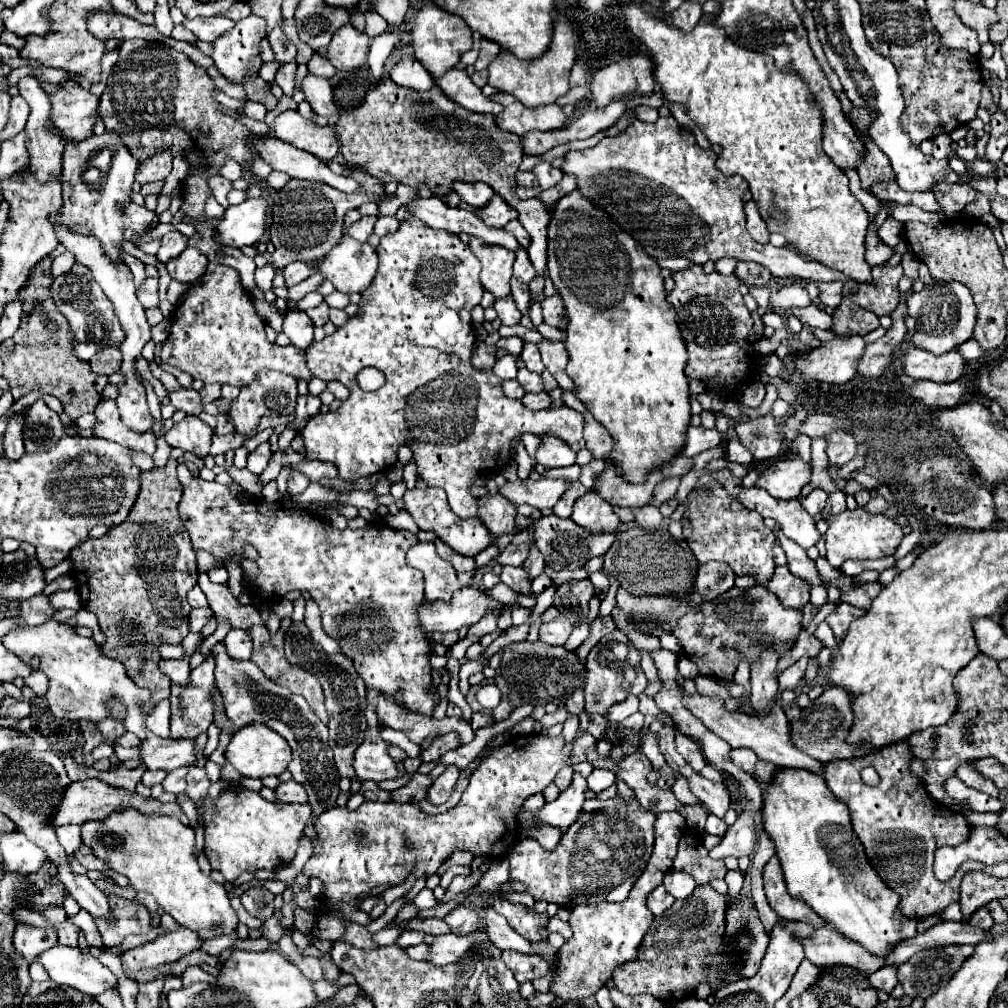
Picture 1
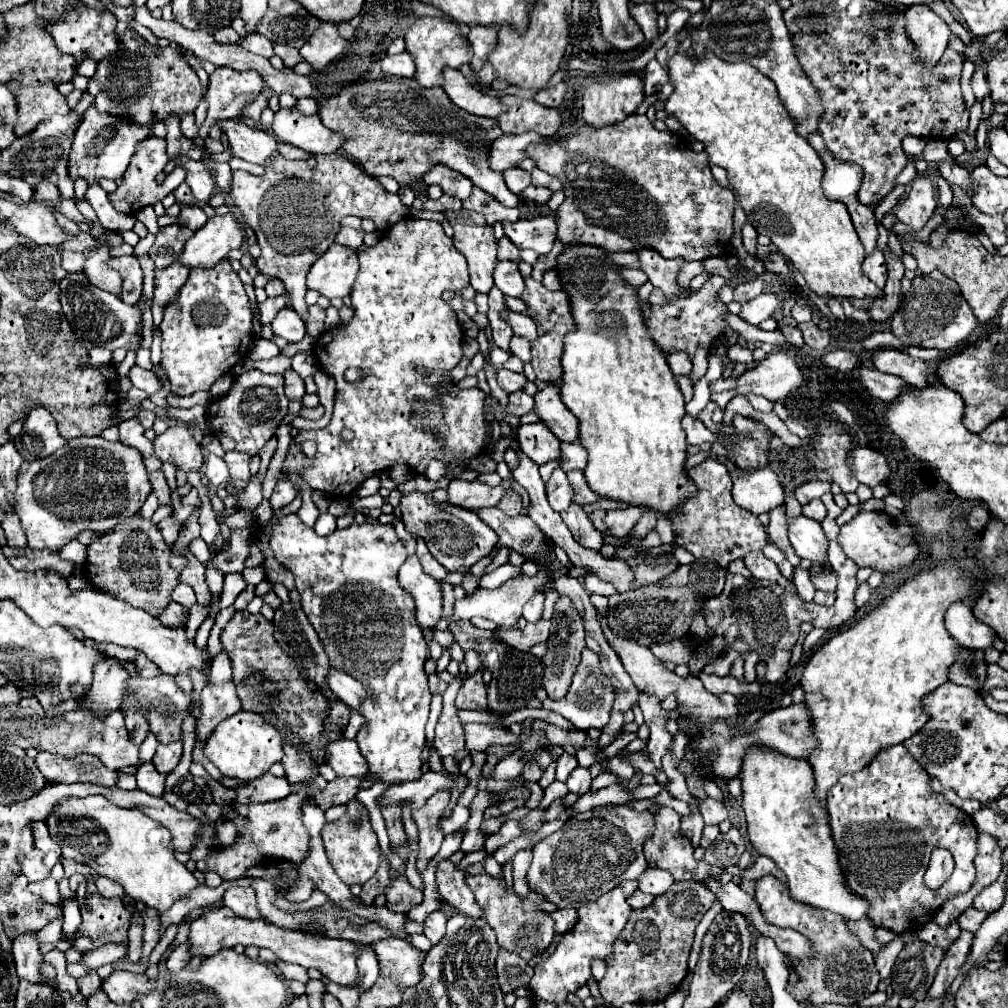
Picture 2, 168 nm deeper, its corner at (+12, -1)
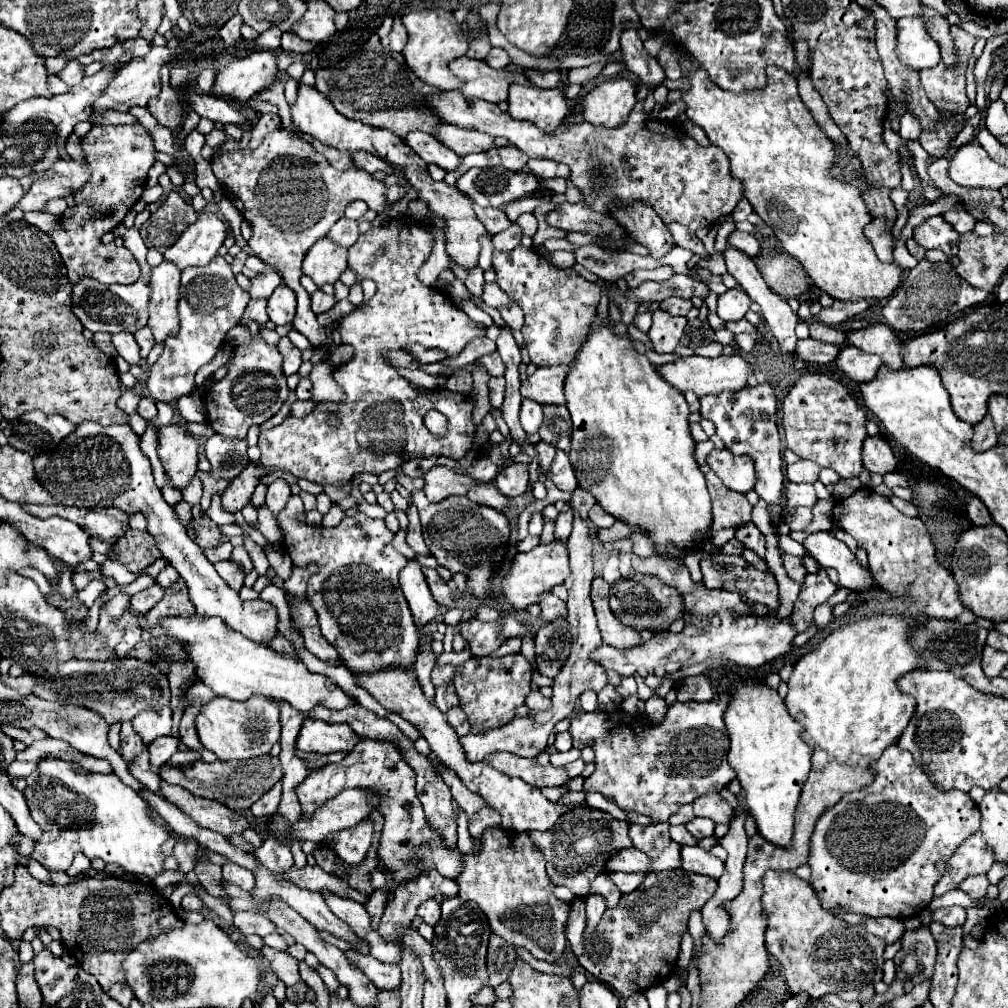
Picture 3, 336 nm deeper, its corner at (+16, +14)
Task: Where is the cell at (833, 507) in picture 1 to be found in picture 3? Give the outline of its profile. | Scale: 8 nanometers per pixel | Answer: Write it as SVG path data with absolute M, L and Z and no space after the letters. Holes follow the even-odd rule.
M788 483L784 489L788 507L814 507L818 501L816 491L810 483Z

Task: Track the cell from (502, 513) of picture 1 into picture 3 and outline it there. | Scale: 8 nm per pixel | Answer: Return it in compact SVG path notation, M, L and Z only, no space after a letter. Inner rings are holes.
M512 463L506 469L502 469L496 477L496 487L506 495L506 497L518 497L526 493L528 487L528 463Z

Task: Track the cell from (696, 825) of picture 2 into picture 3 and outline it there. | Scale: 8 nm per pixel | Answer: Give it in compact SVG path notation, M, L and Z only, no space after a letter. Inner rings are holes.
M684 825L670 827L670 837L672 837L678 845L698 845L698 839L692 837Z

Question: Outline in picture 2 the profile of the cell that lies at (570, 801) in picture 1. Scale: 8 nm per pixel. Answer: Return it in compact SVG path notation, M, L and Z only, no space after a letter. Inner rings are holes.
M564 752L564 754L560 756L560 760L558 760L558 768L556 768L556 780L558 780L558 782L566 782L566 780L568 780L568 776L570 776L570 772L572 772L576 766L578 766L576 758Z

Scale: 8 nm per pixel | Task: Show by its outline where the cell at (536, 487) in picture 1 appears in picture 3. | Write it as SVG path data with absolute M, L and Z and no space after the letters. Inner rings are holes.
M432 467L424 473L424 493L432 503L438 503L450 495L466 495L478 481L466 475L456 475L448 467Z

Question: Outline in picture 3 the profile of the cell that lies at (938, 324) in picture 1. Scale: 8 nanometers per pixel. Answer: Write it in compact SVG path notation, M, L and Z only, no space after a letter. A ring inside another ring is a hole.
M924 259L914 269L910 269L908 277L904 275L902 285L886 301L882 313L894 331L928 331L940 321L946 321L950 315L982 303L986 295L988 293L984 289L976 289L956 275L948 263L930 263Z

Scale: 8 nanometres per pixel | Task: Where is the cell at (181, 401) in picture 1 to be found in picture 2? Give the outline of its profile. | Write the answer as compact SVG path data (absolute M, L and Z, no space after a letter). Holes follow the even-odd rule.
M134 366L134 368L130 370L128 378L132 380L132 384L134 384L136 388L144 390L146 394L154 394L154 392L158 392L158 390L162 388L162 386L160 386L160 380L158 380L150 370L142 370L142 368L138 368L138 366Z

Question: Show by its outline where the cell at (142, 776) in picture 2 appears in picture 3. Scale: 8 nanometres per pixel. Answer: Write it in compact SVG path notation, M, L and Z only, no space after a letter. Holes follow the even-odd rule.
M158 737L156 741L152 741L152 745L148 745L150 751L150 763L152 763L152 771L158 773L160 765L164 765L176 751L178 751L180 741L176 737Z

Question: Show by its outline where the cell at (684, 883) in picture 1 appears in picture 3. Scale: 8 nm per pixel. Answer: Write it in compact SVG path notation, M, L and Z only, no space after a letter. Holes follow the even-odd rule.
M636 847L620 849L608 859L608 871L626 871L626 873L646 873L650 859Z

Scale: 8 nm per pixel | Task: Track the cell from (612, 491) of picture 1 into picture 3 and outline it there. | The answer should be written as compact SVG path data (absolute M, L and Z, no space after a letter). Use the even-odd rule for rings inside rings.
M556 451L556 457L550 465L550 469L544 473L560 491L574 491L578 487L578 481L574 477L574 469L570 465L570 459L564 451Z

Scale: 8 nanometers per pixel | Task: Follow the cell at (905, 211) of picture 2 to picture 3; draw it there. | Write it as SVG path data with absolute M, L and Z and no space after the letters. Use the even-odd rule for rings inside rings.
M941 215L926 219L914 231L914 241L924 249L942 249L948 257L958 253L958 239L960 235L956 229L946 222Z

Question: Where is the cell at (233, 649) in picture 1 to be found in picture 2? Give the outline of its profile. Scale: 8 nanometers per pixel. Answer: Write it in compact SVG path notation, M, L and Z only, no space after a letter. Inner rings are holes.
M220 652L212 658L210 682L204 686L200 702L202 716L196 726L196 732L202 740L206 740L214 732L216 724L240 710L240 698L232 682L232 662L228 660L226 652Z

